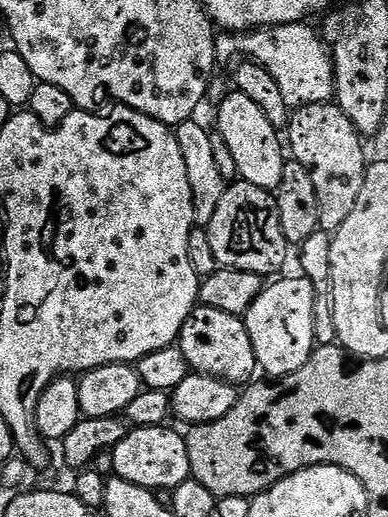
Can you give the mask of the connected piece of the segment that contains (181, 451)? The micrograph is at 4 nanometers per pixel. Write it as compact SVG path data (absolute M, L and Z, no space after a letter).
M172 425L143 428L142 426L130 429L123 440L111 451L113 471L116 477L127 480L144 490L154 492L172 492L179 488L179 484L187 481L191 475L191 460L187 460L187 444L182 431L172 430Z

